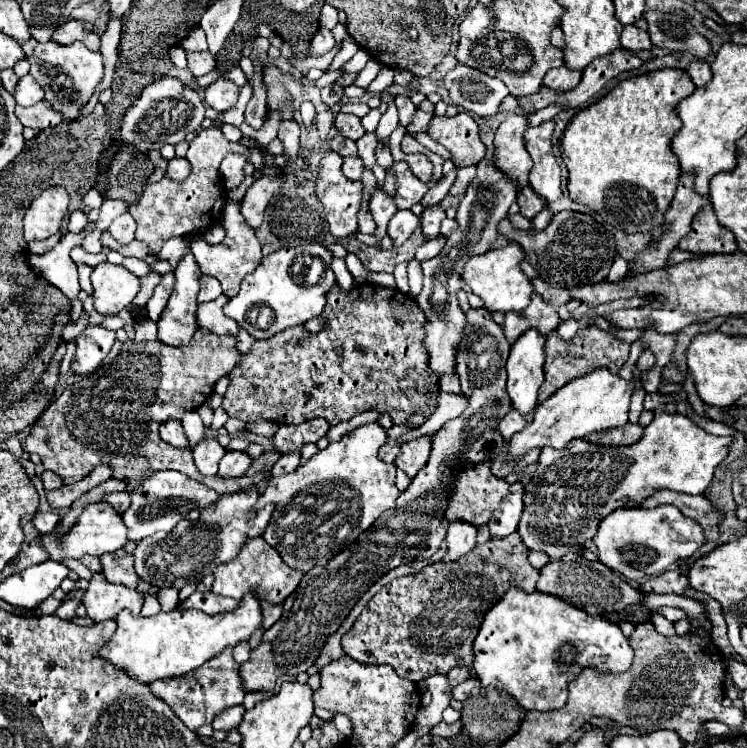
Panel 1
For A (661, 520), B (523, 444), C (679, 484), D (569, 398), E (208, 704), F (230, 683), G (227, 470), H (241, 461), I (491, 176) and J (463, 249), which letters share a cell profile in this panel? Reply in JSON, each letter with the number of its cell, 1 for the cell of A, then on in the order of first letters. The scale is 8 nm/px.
{"A":1,"B":2,"C":3,"D":2,"E":4,"F":4,"G":5,"H":5,"I":6,"J":6}

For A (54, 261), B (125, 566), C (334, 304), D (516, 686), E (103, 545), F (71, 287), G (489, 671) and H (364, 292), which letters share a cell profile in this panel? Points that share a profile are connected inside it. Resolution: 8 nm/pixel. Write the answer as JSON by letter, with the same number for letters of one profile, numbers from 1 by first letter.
{"A":1,"B":2,"C":3,"D":4,"E":5,"F":1,"G":4,"H":3}

